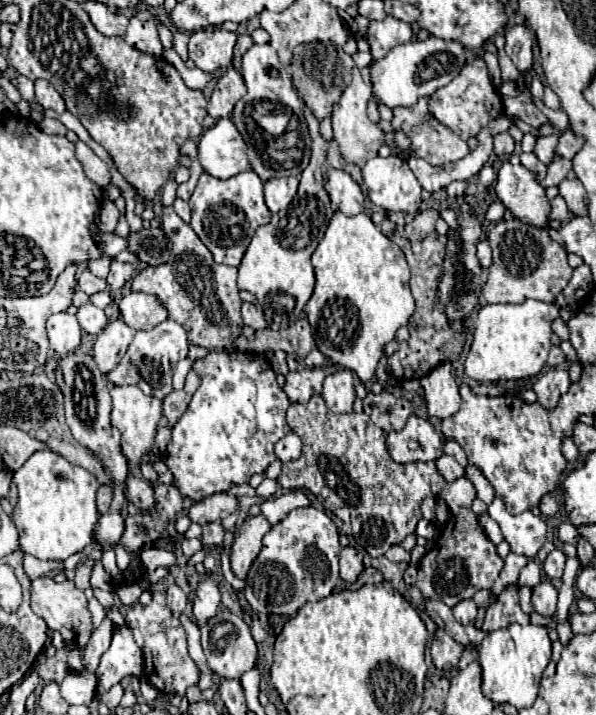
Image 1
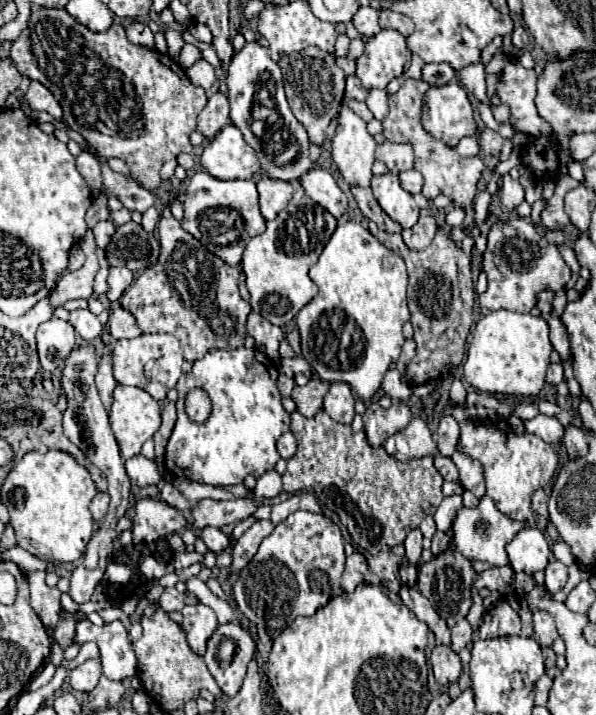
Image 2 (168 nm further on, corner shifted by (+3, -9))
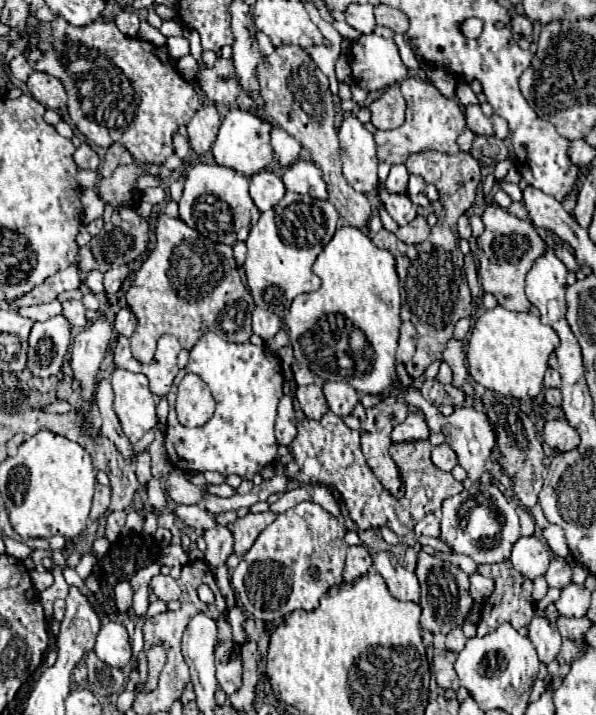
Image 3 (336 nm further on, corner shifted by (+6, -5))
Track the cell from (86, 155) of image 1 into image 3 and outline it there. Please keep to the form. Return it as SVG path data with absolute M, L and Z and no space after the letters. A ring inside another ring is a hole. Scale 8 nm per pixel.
M82 144L74 152L74 162L78 164L78 168L84 168L84 170L98 170L98 166L100 166L98 154L88 144Z

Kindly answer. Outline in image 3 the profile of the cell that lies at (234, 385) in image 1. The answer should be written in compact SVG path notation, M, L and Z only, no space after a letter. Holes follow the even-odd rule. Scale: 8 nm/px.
M204 334L204 338L200 338L200 342L190 350L188 366L178 372L178 376L174 378L174 384L168 392L170 414L168 414L168 426L166 426L166 452L168 452L172 466L182 470L182 472L216 470L224 476L238 474L244 480L252 480L254 474L258 474L264 466L268 466L276 458L278 444L276 444L276 438L274 438L274 422L276 422L278 400L282 398L282 384L284 384L284 376L282 376L280 358L268 346L254 346L250 342L230 344L222 338L218 338L216 334ZM188 372L198 374L210 386L210 392L216 400L214 416L200 428L184 428L178 422L176 410L174 410L176 388L180 384L180 380L184 378L184 374L188 374Z

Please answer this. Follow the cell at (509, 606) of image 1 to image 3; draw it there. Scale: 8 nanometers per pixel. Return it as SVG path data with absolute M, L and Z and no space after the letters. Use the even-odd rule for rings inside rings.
M500 562L500 564L492 564L492 566L478 566L478 572L482 576L488 576L494 580L494 592L486 598L484 606L482 606L482 614L480 614L480 624L478 624L478 634L488 634L492 630L496 630L500 624L510 622L516 630L524 628L532 614L534 614L534 600L532 600L533 583L514 570L512 562Z

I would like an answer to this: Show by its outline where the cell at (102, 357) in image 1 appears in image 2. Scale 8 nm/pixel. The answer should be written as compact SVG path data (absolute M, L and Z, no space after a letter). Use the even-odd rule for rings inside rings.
M111 354L101 356L99 360L99 372L95 376L95 384L99 390L99 396L103 400L103 406L109 410L111 402L113 402L113 390L117 386L115 378L113 378L113 364L111 364Z

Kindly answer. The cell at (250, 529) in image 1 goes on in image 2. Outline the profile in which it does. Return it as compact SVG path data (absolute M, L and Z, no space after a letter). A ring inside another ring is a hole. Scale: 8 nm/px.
M257 520L235 544L233 548L233 564L231 570L239 572L241 568L247 566L247 562L255 556L261 540L273 532L273 522L271 520Z

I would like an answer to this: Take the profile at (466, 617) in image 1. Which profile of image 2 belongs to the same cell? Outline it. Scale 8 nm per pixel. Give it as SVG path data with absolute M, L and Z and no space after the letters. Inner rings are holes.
M461 620L453 630L451 630L451 648L459 654L465 650L465 646L473 640L473 630L467 620Z

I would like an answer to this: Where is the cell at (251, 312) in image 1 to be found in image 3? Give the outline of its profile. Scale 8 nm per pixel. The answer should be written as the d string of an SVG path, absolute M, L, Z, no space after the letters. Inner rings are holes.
M260 308L252 312L252 332L258 334L264 342L274 338L280 328L282 328L282 320L276 314L260 310Z

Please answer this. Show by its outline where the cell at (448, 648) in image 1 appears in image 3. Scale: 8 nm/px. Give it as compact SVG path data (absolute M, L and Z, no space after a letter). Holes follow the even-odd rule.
M434 650L434 660L432 660L432 672L438 680L438 686L442 688L452 688L458 690L460 682L454 670L454 662L456 662L456 654L450 650Z

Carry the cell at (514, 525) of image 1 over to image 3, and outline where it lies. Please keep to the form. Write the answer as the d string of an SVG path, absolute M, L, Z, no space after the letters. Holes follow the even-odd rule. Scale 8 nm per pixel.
M522 536L514 544L510 560L520 574L534 580L536 576L542 576L548 570L550 548L542 544L538 536Z

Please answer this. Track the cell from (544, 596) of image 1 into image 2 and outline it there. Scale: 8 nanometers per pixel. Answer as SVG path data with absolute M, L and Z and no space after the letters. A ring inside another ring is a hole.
M541 610L533 612L533 632L535 632L535 640L539 642L541 648L553 646L553 642L559 638L553 618Z

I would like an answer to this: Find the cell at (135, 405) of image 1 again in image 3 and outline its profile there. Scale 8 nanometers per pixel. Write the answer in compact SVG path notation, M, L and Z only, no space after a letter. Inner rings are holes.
M116 368L110 382L116 394L114 412L130 444L136 444L148 430L158 424L156 402L148 388L148 378L144 374Z

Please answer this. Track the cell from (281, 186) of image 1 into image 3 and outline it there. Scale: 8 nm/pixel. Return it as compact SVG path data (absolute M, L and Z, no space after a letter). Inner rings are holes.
M260 170L250 178L250 196L260 212L270 210L284 198L284 182L278 174L270 170Z

